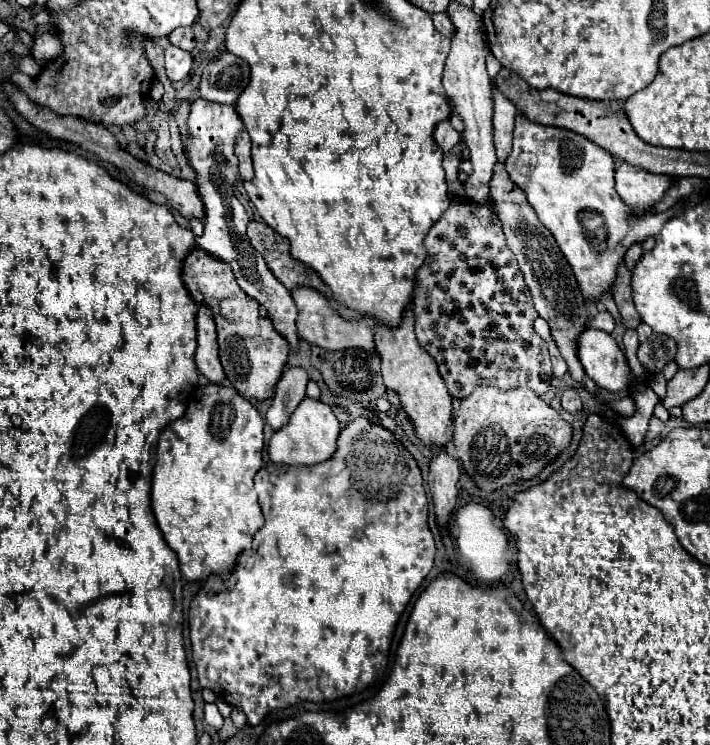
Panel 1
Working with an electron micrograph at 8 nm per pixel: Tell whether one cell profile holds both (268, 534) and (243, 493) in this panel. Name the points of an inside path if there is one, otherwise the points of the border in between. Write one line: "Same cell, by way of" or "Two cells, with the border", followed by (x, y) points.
Two cells, with the border (232, 575), (239, 557), (245, 551), (250, 550), (255, 533), (264, 525), (264, 515), (258, 502), (254, 478), (265, 465)

